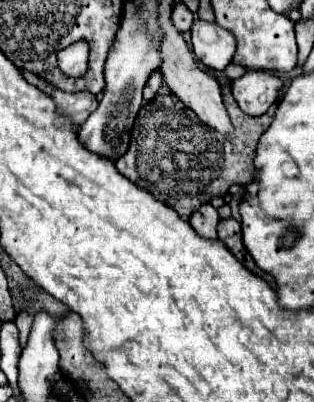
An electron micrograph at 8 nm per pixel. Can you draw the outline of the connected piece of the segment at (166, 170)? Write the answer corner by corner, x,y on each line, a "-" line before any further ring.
156,95
148,101
132,127
130,147
116,161
118,171
134,185
150,191
158,201
172,207
184,221
212,197
224,197
232,183
248,185
254,181
254,151
260,135
268,129
274,109
268,109
262,117
248,117
238,113
236,137
224,139
224,135
212,131
180,101
172,95

